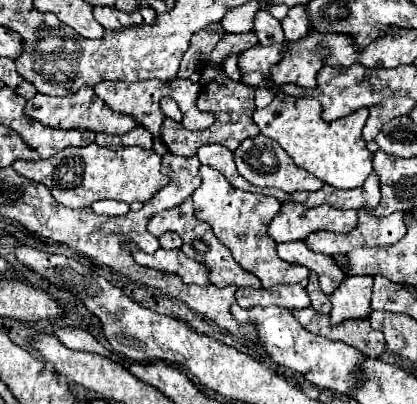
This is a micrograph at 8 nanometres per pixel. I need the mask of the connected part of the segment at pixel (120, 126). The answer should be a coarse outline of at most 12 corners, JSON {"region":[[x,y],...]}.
{"region":[[92,87],[70,97],[36,93],[24,113],[44,127],[124,135],[138,125],[116,115]]}

